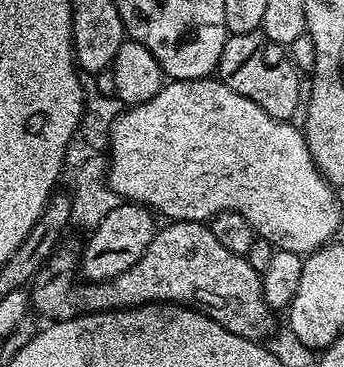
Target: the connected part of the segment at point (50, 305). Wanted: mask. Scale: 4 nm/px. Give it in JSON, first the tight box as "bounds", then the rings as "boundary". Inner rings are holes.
{"bounds":[30,222,276,340],"boundary":[[[172,222],[166,223],[167,227],[156,229],[153,240],[149,244],[149,248],[145,248],[145,256],[141,256],[141,260],[137,260],[137,264],[133,264],[133,268],[129,268],[125,272],[121,272],[121,276],[112,278],[110,282],[88,282],[86,280],[80,281],[79,290],[75,287],[75,274],[77,278],[77,262],[71,258],[66,258],[62,252],[56,252],[47,259],[45,273],[34,283],[35,291],[30,291],[30,305],[36,310],[39,309],[41,313],[47,317],[47,320],[62,320],[65,318],[73,318],[76,314],[100,314],[102,310],[132,310],[135,306],[150,306],[152,304],[174,304],[177,306],[185,306],[189,310],[197,310],[204,314],[207,318],[212,318],[217,324],[221,324],[221,328],[225,328],[229,332],[233,332],[237,336],[245,336],[246,338],[253,338],[256,340],[263,340],[272,333],[271,325],[274,324],[276,315],[273,313],[270,304],[265,300],[263,295],[263,279],[260,271],[254,270],[247,263],[246,257],[237,252],[229,252],[229,248],[225,248],[218,242],[217,236],[213,236],[210,225],[202,222]]]}

